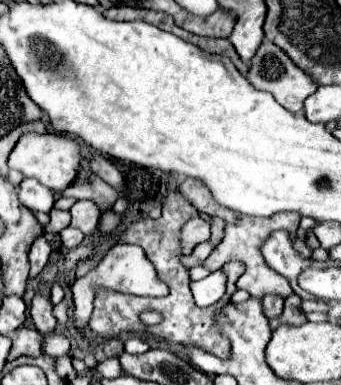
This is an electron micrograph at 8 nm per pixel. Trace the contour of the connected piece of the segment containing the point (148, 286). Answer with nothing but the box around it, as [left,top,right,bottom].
[72,244,168,330]

